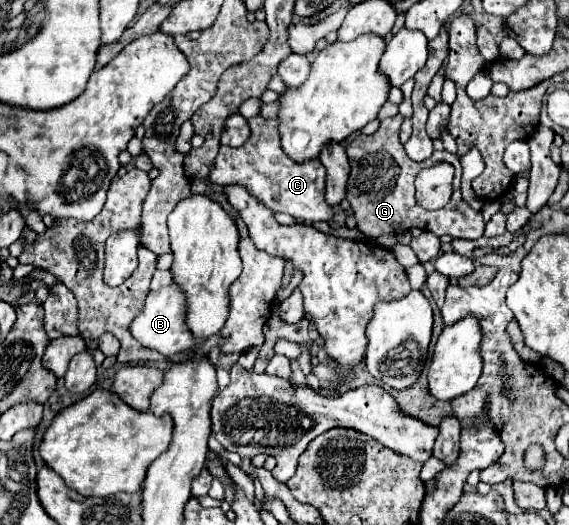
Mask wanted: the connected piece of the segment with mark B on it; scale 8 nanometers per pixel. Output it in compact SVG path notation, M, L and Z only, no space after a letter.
M170 283L168 287L162 287L160 291L152 291L146 299L144 311L130 325L134 339L138 339L148 349L160 351L166 357L178 351L196 347L196 339L194 335L190 335L190 329L186 327L186 299L184 297L186 297L184 291L178 289L176 283Z

